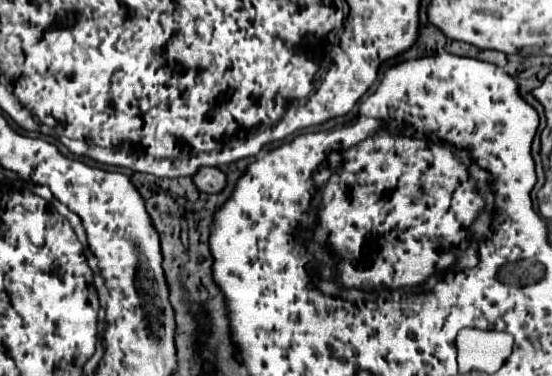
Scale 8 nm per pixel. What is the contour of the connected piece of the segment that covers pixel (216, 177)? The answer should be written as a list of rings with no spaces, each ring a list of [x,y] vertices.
[[[200,167],[192,179],[196,179],[196,187],[200,187],[200,191],[208,193],[218,193],[226,185],[226,175],[216,167]]]

